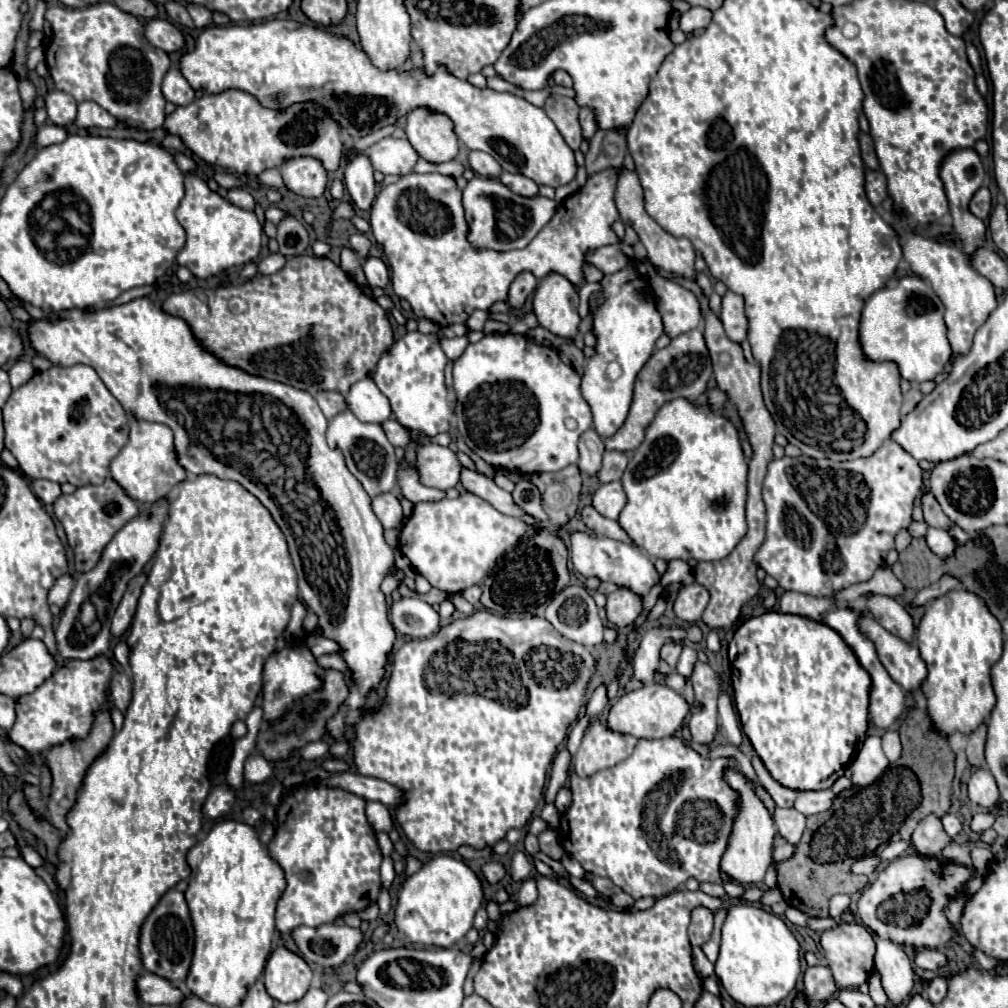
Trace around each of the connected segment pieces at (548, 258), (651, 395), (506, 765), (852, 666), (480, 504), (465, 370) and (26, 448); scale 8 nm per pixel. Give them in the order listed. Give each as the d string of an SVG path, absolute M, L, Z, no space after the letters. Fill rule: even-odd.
M604 169L588 177L588 183L560 203L552 221L524 249L508 253L490 249L476 251L468 243L462 191L452 177L440 173L414 173L382 187L372 205L370 225L388 259L394 293L412 305L418 319L424 317L438 327L448 327L466 323L476 309L488 311L496 301L504 301L514 277L526 269L538 279L560 273L574 287L582 287L586 283L584 255L590 249L618 243L618 237L612 231L612 223L620 219L614 203L618 177L620 169ZM412 191L418 191L418 209L416 205L410 205Z
M692 329L688 333L674 337L668 347L654 351L652 357L648 359L648 363L638 373L630 413L628 413L624 425L616 431L616 435L610 439L604 439L606 449L634 451L644 441L644 429L652 423L652 419L656 417L658 409L664 403L668 403L676 397L684 397L690 403L696 403L696 399L706 391L710 377L712 377L712 363L710 363L710 355L708 355L708 349L704 343L704 335L698 329ZM702 379L704 379L704 389L702 389Z
M482 609L468 617L452 621L450 625L442 627L432 637L406 641L394 653L392 675L390 675L388 691L386 691L386 705L378 713L364 715L364 717L360 711L346 711L344 707L340 707L340 711L328 721L328 731L332 733L332 737L342 737L342 733L346 733L348 725L354 725L356 737L354 737L352 745L354 745L354 763L356 763L358 773L384 779L392 785L398 785L406 793L406 803L396 809L396 819L402 825L406 837L416 845L416 849L436 855L436 853L454 853L460 845L472 845L476 849L492 847L506 837L508 829L512 829L512 827L522 829L530 821L538 801L542 799L546 773L552 765L552 759L554 759L558 747L566 739L568 725L572 721L576 721L576 717L578 717L586 685L595 669L595 661L590 655L590 651L580 643L568 641L544 617L531 617L526 613L512 613L512 615L500 617ZM428 681L436 681L442 685L432 687L432 685L428 685Z
M766 611L760 617L744 621L728 645L732 671L734 701L742 721L742 729L754 751L784 787L796 791L820 791L844 775L854 761L868 727L868 691L870 675L856 661L846 641L828 625L814 619Z
M464 491L458 499L416 503L414 513L402 527L400 551L432 587L444 593L460 593L466 587L482 584L497 560L514 549L524 533L524 521L502 515L484 499Z
M504 333L504 335L484 335L478 343L472 343L464 349L464 353L456 359L454 363L454 393L456 393L456 427L462 435L462 439L466 441L466 445L472 449L472 453L480 455L486 463L490 463L496 469L502 471L510 471L510 473L544 473L544 471L560 471L572 463L578 461L578 439L580 435L592 427L592 411L588 407L588 403L582 399L580 395L580 375L566 363L560 361L558 353L552 347L542 347L532 343L528 337L524 335L512 335L512 333ZM568 419L574 419L574 423L570 423L568 427Z
M88 365L74 367L50 367L34 373L34 377L22 387L14 389L4 405L6 449L18 459L22 473L28 479L50 479L56 483L102 485L112 457L120 453L120 409L118 399L108 391L98 373Z

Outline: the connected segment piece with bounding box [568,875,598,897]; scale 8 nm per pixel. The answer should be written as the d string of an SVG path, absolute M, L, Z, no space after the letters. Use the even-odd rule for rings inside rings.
M571 875L569 876L568 880L574 887L576 887L578 890L583 892L588 897L597 897L598 896L598 892L587 881L578 879Z

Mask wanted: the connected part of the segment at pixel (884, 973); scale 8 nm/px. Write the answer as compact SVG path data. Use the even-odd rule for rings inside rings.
M876 939L876 969L882 979L882 989L892 1005L900 1005L910 997L914 989L912 961L900 945L884 939Z

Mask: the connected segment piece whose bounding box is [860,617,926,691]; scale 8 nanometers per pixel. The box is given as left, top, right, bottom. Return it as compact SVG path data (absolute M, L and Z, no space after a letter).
M864 617L864 621L860 621L860 633L874 643L880 663L896 683L900 683L906 691L920 689L926 677L926 665L914 643L900 641L900 637L888 633L872 617Z

